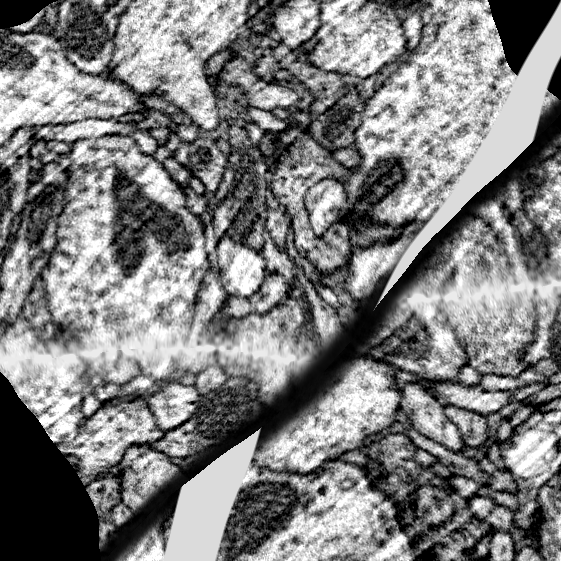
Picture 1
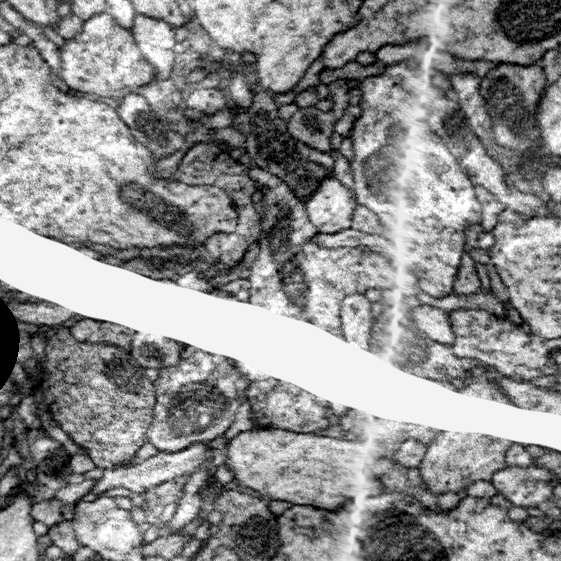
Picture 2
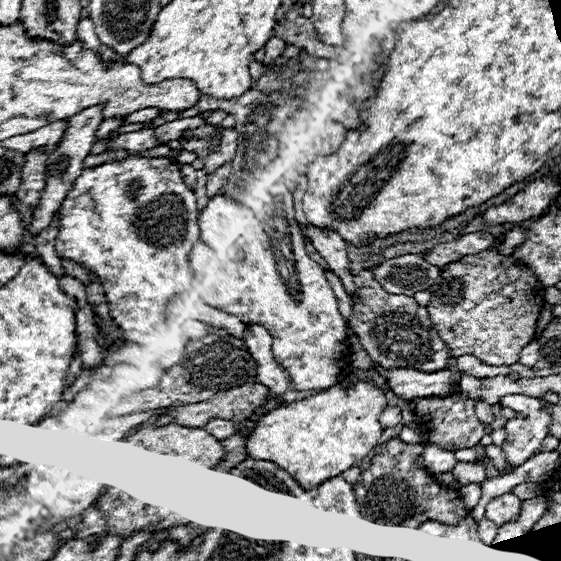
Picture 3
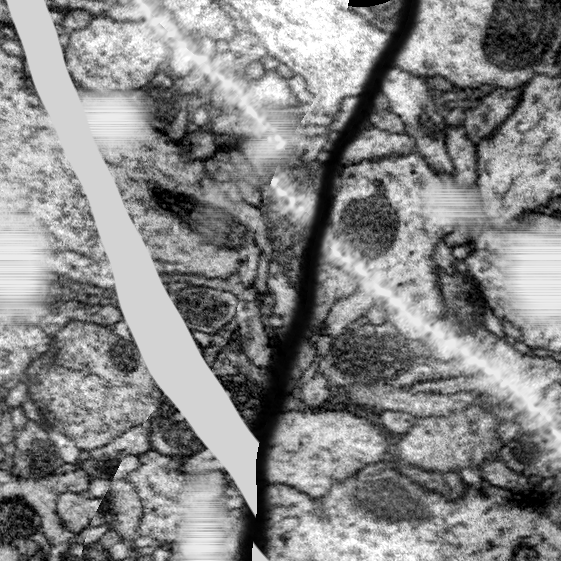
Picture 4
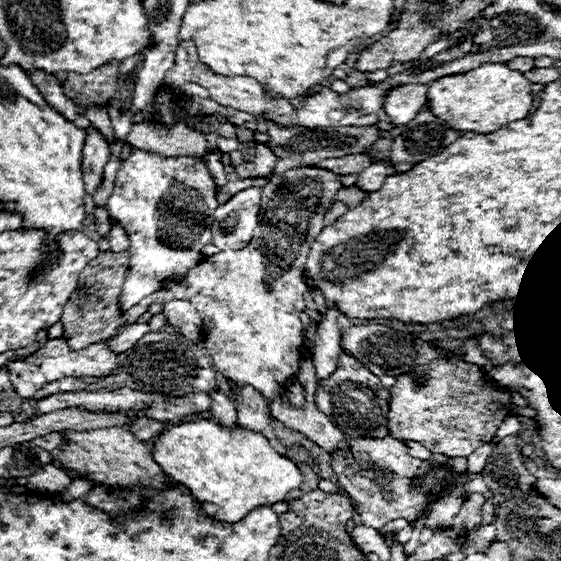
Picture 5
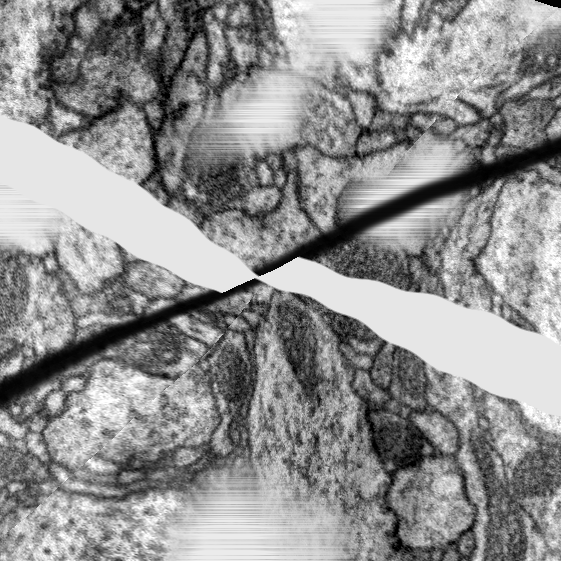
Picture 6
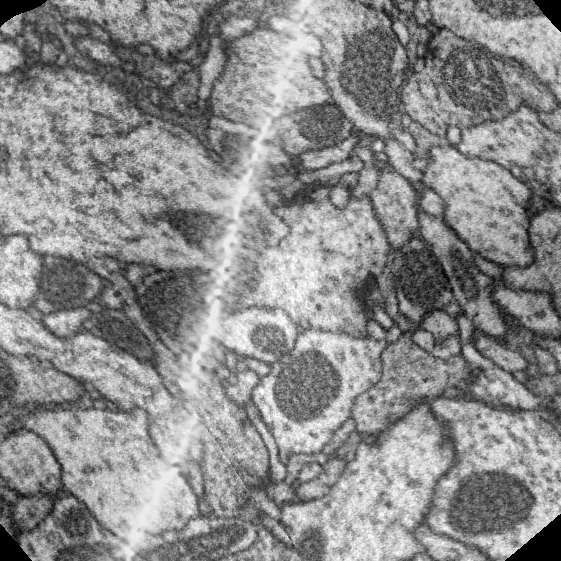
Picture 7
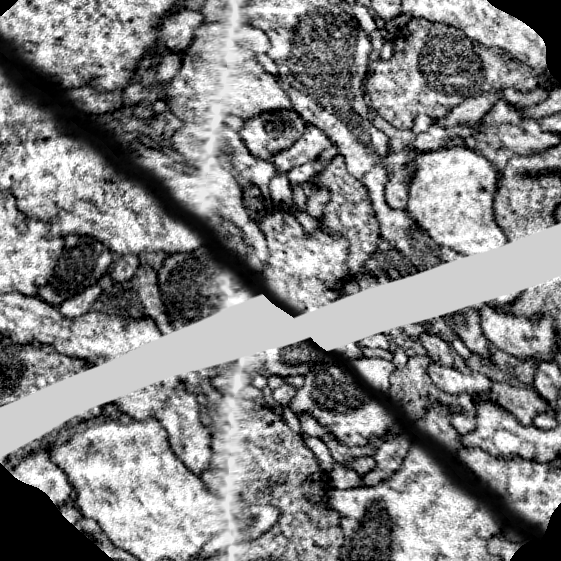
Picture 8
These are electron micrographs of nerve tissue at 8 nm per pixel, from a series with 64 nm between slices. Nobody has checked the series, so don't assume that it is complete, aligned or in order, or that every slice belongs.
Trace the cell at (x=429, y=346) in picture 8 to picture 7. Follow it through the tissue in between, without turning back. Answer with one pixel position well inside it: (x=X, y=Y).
(x=443, y=325)

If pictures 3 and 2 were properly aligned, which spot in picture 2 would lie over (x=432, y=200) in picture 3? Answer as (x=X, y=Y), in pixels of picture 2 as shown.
(x=116, y=235)

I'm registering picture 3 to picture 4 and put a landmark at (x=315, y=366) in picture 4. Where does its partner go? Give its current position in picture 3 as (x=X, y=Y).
(x=271, y=364)

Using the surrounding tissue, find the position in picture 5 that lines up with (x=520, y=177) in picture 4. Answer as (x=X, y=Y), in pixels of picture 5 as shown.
(x=39, y=169)

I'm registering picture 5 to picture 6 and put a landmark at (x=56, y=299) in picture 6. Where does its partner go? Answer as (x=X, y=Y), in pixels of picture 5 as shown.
(x=305, y=503)

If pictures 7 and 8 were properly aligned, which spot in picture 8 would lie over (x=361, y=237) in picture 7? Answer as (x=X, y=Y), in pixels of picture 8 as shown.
(x=330, y=245)

